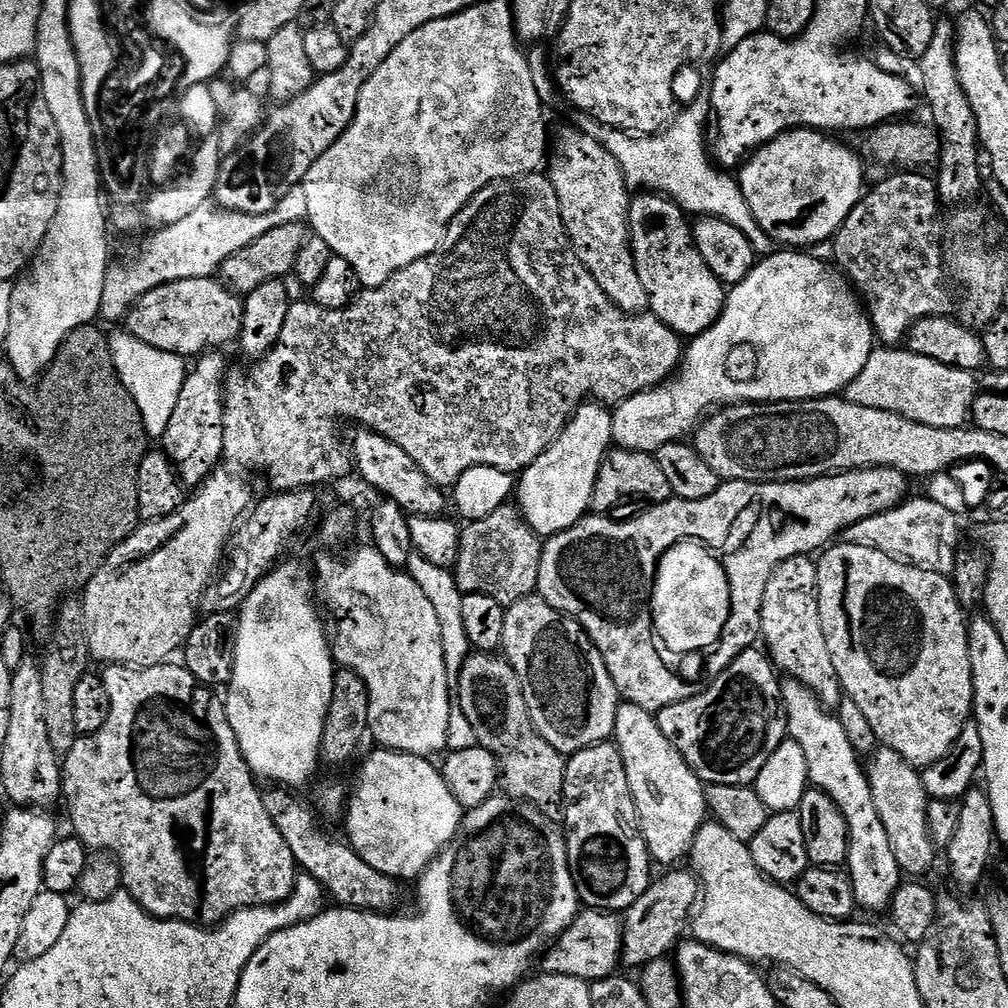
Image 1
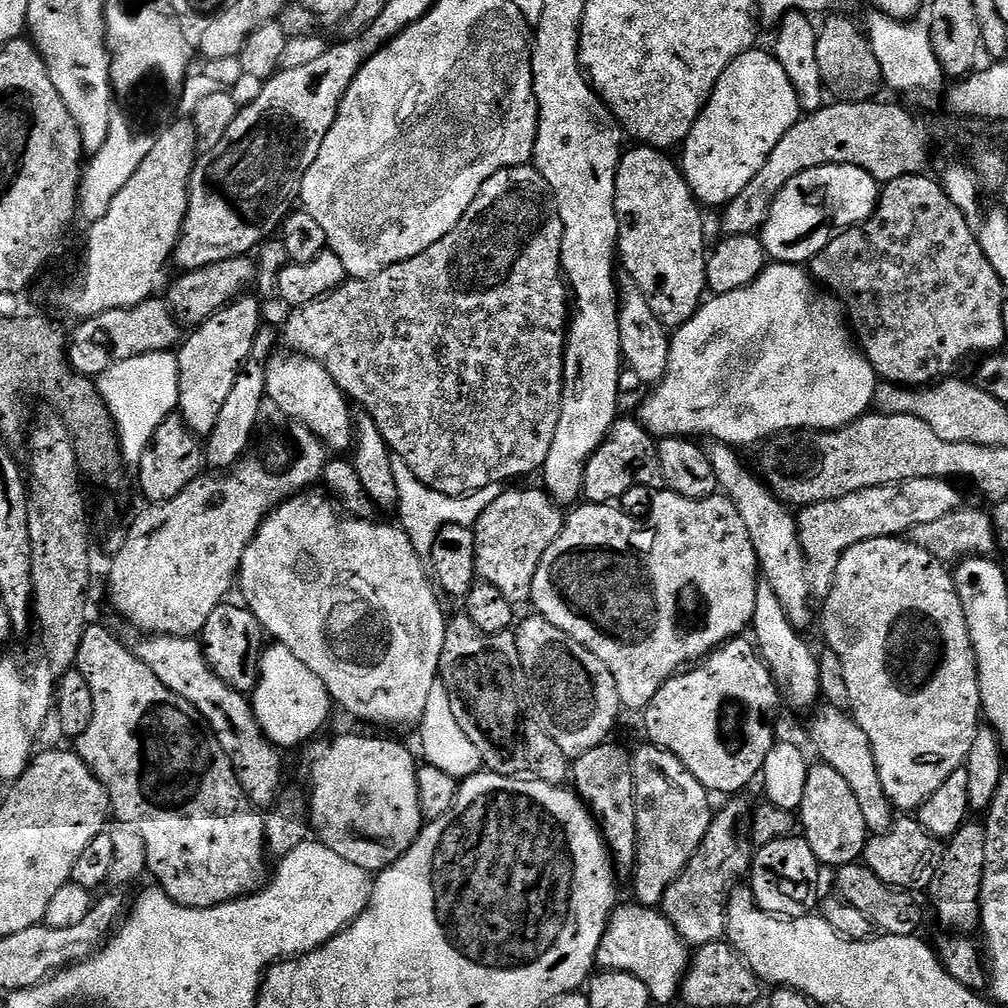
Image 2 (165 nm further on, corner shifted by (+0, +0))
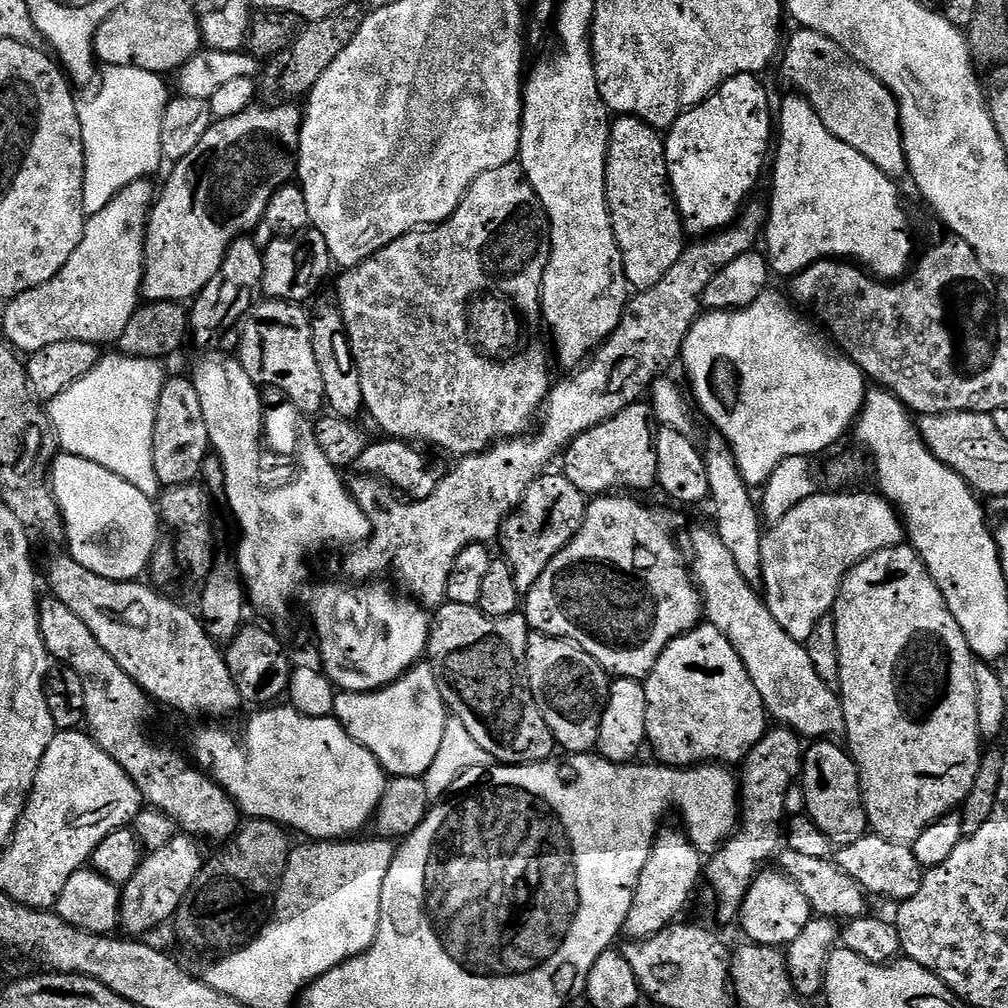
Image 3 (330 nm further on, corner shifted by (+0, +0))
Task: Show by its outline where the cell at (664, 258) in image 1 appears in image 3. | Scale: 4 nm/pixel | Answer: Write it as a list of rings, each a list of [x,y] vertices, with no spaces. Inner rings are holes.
[[[620,116],[612,121],[612,141],[608,147],[608,208],[612,211],[612,229],[622,254],[624,273],[633,289],[643,290],[662,282],[666,270],[682,258],[686,247],[684,221],[676,208],[668,177],[668,158],[664,149],[665,137],[636,116]]]

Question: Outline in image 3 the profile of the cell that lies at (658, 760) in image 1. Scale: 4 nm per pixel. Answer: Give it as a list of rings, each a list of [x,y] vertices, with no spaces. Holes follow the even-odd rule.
[[[661,827],[652,844],[650,858],[639,875],[623,935],[632,940],[647,940],[649,936],[666,930],[679,917],[676,915],[683,910],[699,878],[701,881],[703,870],[703,855],[694,847],[687,833],[681,827]]]

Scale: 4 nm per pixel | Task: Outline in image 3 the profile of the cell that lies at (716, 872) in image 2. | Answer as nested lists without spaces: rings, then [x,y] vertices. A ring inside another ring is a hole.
[[[772,726],[742,761],[741,772],[738,772],[742,819],[722,847],[711,853],[706,864],[706,882],[708,878],[716,895],[716,916],[724,924],[731,920],[733,923],[739,917],[742,902],[767,865],[764,863],[781,851],[782,837],[786,832],[786,794],[801,779],[805,751],[802,737],[791,728]]]

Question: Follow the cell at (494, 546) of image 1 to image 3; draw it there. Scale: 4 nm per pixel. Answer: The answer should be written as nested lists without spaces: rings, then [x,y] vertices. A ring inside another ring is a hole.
[[[545,474],[526,490],[522,502],[508,515],[500,527],[498,545],[503,559],[508,561],[514,574],[514,586],[518,586],[521,594],[527,594],[542,578],[542,570],[550,566],[550,562],[578,534],[584,521],[586,497],[563,474]]]

